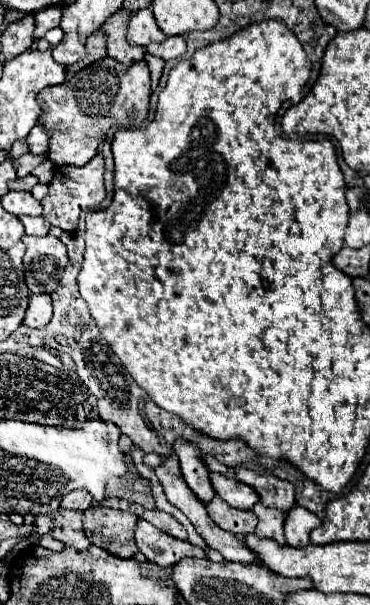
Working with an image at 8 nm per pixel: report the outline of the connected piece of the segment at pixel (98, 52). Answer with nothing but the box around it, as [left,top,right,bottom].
[67,30,107,72]

